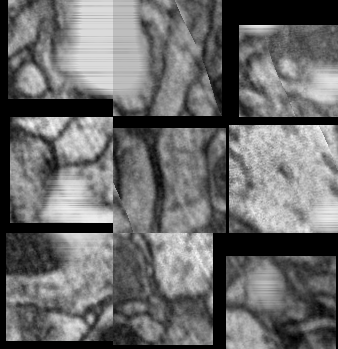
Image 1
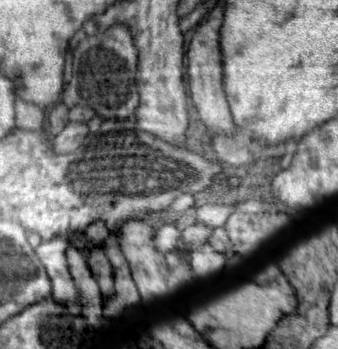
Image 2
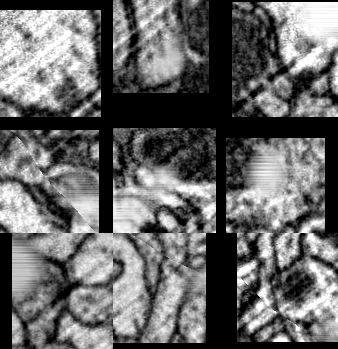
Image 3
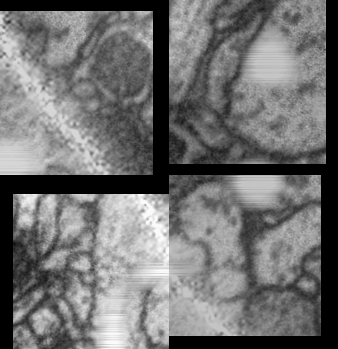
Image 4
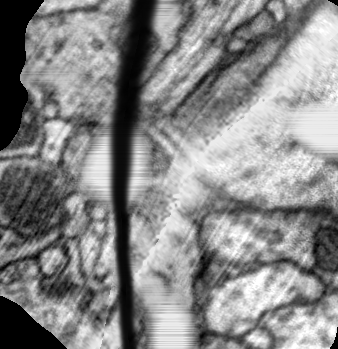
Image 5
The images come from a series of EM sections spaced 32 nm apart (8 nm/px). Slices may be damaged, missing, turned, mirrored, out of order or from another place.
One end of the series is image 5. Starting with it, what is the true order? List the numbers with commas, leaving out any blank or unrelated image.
5, 4, 2, 3, 1

